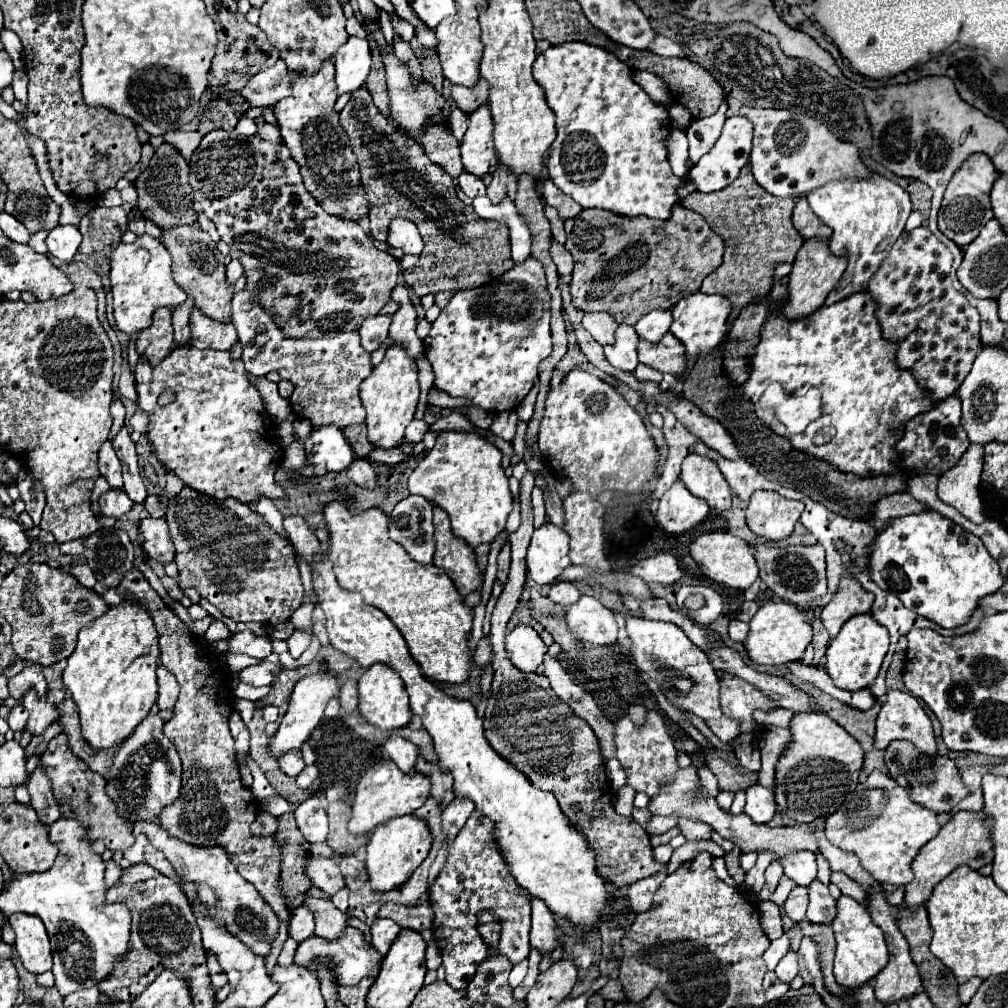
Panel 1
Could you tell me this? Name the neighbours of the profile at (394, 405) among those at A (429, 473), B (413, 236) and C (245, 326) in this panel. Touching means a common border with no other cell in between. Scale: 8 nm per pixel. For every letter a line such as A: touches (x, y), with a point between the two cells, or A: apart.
A: apart
B: apart
C: touches (360, 397)

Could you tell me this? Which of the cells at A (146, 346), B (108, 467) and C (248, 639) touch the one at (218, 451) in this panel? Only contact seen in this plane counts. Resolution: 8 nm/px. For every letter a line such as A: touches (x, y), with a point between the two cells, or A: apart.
A: touches (158, 363)
B: apart
C: apart

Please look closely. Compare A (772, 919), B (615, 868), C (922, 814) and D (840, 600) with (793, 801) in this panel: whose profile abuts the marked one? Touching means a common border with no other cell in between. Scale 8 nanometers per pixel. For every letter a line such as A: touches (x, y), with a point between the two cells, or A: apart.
A: apart
B: apart
C: touches (836, 811)
D: apart

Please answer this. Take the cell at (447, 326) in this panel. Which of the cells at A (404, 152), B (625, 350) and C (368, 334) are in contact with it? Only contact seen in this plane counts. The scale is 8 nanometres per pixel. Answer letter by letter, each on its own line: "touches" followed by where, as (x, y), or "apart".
A: touches (476, 287)
B: apart
C: apart

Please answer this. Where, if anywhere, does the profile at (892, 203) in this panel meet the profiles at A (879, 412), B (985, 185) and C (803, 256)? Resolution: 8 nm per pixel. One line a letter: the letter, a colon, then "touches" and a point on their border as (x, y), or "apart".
A: touches (844, 299)
B: apart
C: touches (838, 255)

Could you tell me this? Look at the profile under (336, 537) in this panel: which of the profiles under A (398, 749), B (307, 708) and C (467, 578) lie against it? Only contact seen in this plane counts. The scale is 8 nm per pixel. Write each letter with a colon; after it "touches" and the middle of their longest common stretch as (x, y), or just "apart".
A: apart
B: apart
C: touches (449, 577)

